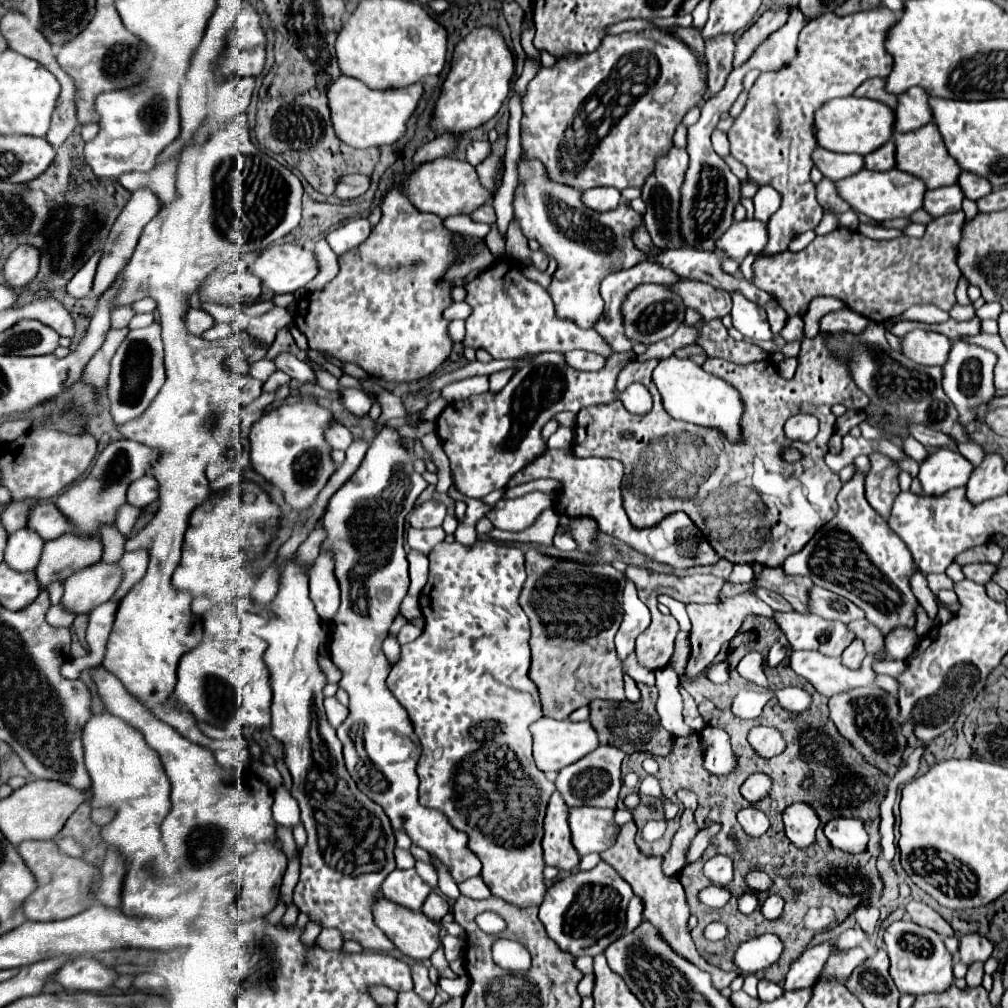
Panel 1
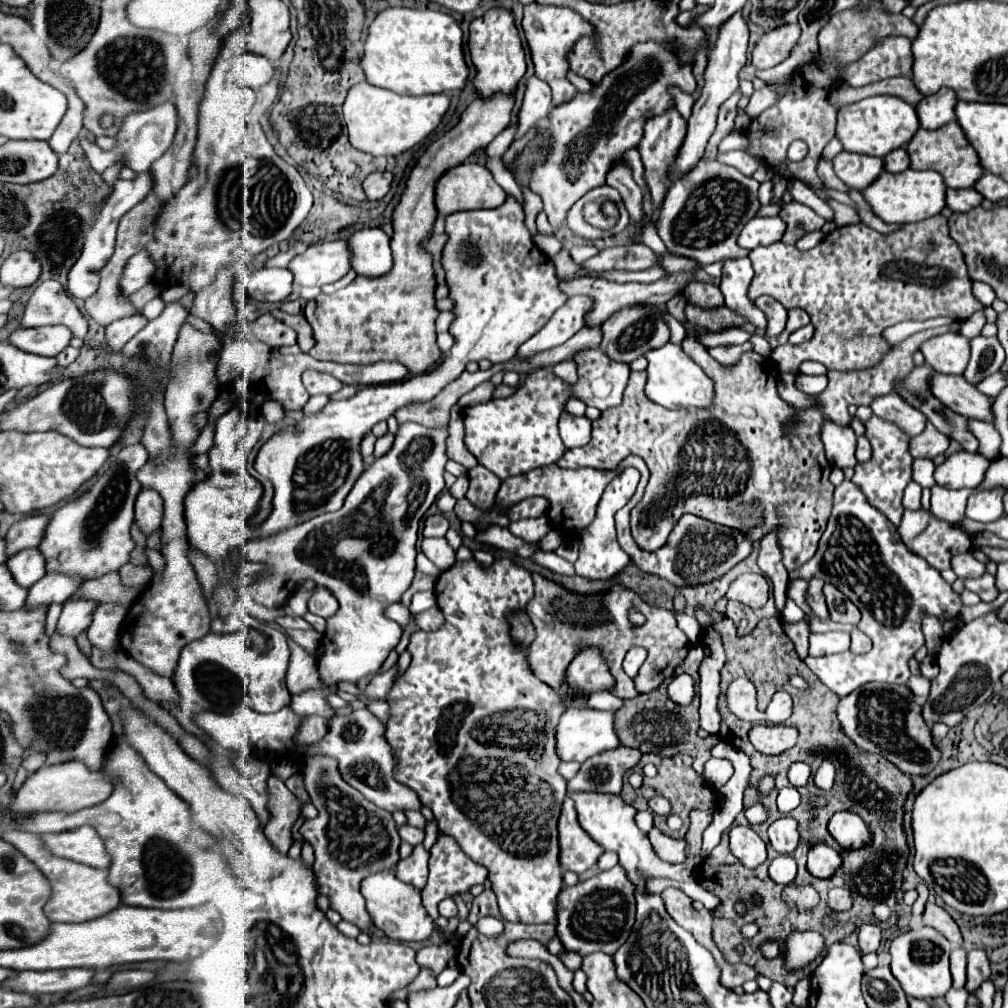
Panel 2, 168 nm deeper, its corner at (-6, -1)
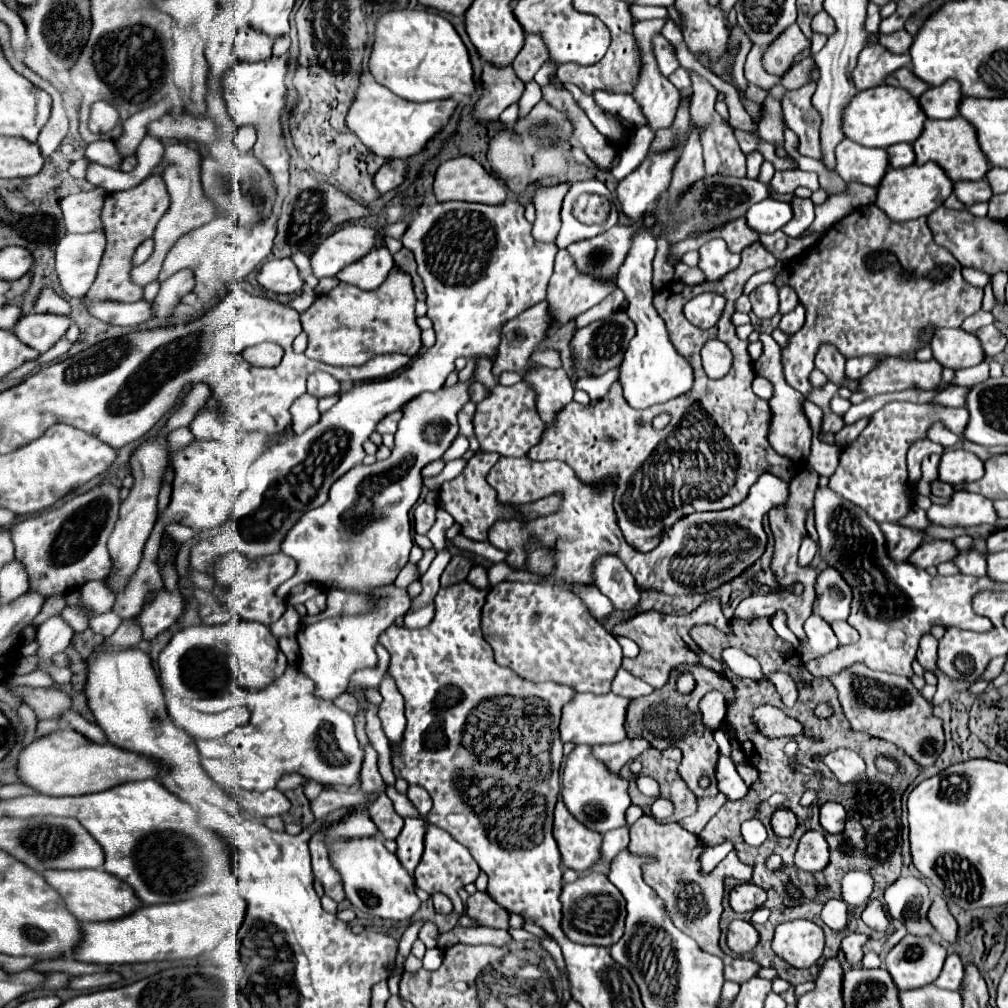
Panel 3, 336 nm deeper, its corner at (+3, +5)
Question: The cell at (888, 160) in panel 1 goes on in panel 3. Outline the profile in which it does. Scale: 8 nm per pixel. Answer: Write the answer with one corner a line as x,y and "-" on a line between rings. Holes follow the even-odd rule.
893,144
893,148
887,148
887,154
891,168
905,168
915,160
911,144

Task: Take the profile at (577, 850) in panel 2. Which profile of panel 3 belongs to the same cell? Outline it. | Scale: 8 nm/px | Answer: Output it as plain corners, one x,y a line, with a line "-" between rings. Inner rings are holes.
559,798
559,802
557,802
557,806
555,806
553,836
555,836
557,844
559,844
559,852
561,852
561,856
563,856
563,864
565,864
567,868
579,872
579,874
585,872
587,868
591,868
591,866
601,858
601,856
599,856
601,834
597,834
597,832
593,832
593,830
581,826
581,822
577,822
577,820
569,814
569,810
567,810
565,804
561,802
561,798

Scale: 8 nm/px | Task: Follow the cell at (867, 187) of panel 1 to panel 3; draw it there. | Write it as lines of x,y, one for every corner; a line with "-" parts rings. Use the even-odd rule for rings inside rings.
927,162
923,166
911,164
907,168
889,168
885,172
881,184
877,186
877,196
873,204
877,204
877,208
881,208
891,220
903,222
919,216
929,216
935,208
939,208
947,200
951,192
953,192
953,182
935,162

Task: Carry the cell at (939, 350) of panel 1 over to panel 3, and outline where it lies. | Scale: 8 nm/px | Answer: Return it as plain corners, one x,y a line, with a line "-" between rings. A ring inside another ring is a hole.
941,328
931,338
933,358
951,370
977,366
985,360
981,344
975,334
967,334
961,328

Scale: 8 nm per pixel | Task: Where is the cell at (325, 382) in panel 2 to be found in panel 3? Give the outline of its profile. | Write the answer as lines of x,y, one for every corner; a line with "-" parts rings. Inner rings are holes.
313,372
307,378
307,392
315,398
331,396
337,390
339,390
339,382
333,376
329,376
327,372

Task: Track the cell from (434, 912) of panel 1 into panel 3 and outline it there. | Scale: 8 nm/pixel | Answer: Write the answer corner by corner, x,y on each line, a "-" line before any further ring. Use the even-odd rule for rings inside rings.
433,894
431,898
433,898
433,904
435,904
435,910
437,910
437,912
447,914
447,912
453,910
453,904
451,904
451,900
449,900
445,894

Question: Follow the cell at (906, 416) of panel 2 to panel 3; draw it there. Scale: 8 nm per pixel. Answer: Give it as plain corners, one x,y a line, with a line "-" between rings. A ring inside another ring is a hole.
823,346
814,360
815,368
819,368
831,382
835,382
841,388
855,392
861,392
861,382
859,380
849,380
845,376
845,358
837,352
833,346

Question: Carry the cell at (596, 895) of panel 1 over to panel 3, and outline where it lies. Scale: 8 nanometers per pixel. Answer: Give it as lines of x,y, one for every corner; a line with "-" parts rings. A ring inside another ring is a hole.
591,872
581,876
573,884
565,884
561,892
563,904
563,932
569,940
577,944
595,944
595,946
613,946
623,936
625,926
625,898
609,882
605,874

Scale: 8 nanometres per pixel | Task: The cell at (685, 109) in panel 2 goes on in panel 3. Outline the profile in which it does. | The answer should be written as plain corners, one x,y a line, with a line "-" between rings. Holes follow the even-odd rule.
653,36
653,48
655,48
655,58
657,58
657,64
659,64
659,72
669,78
671,72
677,70
679,62
675,58
675,48
661,36

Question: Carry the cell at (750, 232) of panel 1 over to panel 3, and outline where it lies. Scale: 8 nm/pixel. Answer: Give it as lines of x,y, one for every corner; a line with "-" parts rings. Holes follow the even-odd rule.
761,200
747,212
747,226
759,234
773,234
791,220
789,204
777,200

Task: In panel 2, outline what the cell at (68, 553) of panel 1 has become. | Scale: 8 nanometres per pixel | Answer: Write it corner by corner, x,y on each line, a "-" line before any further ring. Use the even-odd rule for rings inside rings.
46,574
42,580
38,580
30,590
24,608
40,608
50,604
62,604
68,600
68,596
82,584
76,576
64,576
64,574

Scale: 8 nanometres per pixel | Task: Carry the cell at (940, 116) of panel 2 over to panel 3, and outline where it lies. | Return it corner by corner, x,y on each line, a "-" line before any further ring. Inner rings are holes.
947,80
937,88
929,88
923,96
919,96
919,104
927,118
955,118
959,114
957,106
961,100
961,86
957,80

